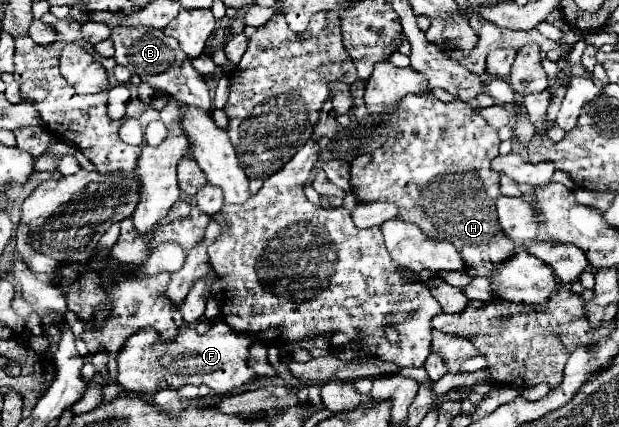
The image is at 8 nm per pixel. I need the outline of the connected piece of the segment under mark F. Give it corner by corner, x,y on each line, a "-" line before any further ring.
216,321
204,335
198,335
192,327
180,327
174,339
164,339
158,331
144,329
130,335
116,355
116,381
126,391
142,397
152,397
160,389
160,383
166,383
170,389
180,389
182,385
208,385
220,397
230,395
236,387
242,387
256,377
246,363
250,345
250,335
242,335
222,321

